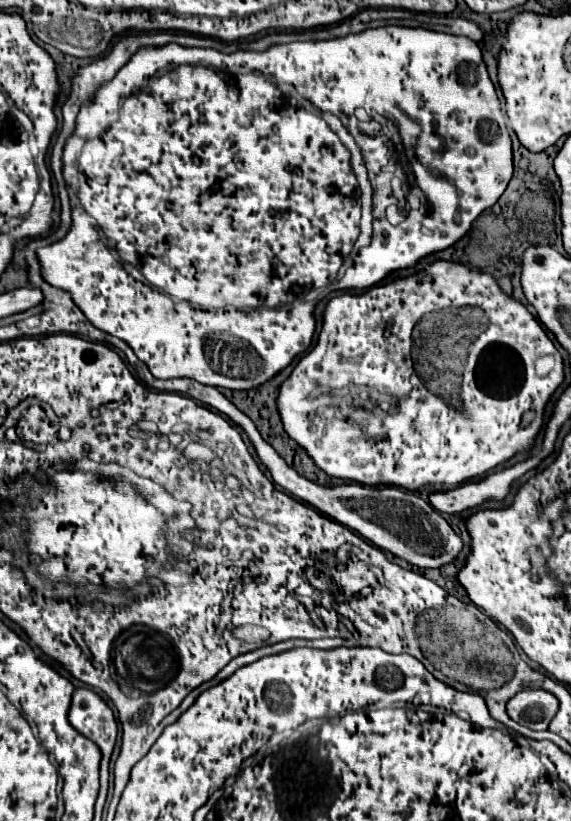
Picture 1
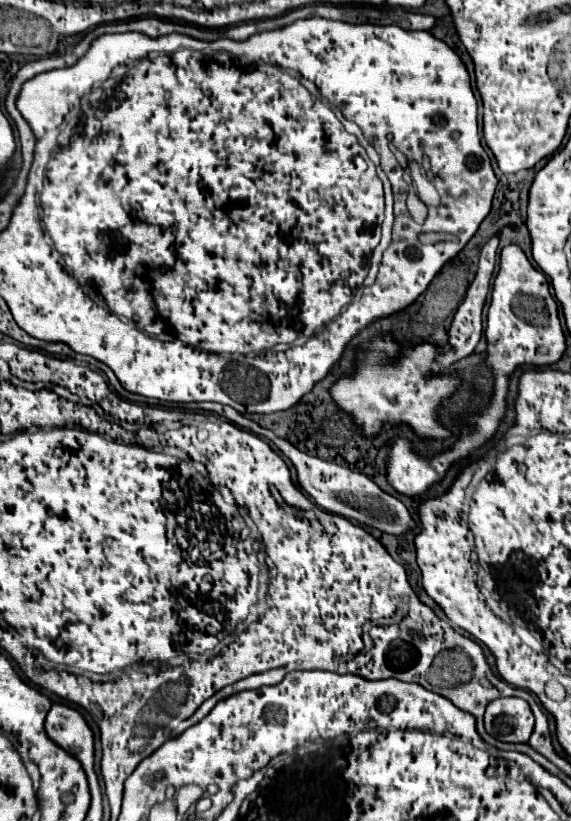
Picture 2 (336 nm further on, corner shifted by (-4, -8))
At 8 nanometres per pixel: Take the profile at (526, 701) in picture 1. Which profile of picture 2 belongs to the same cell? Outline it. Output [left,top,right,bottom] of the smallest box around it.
[485,698,533,742]

